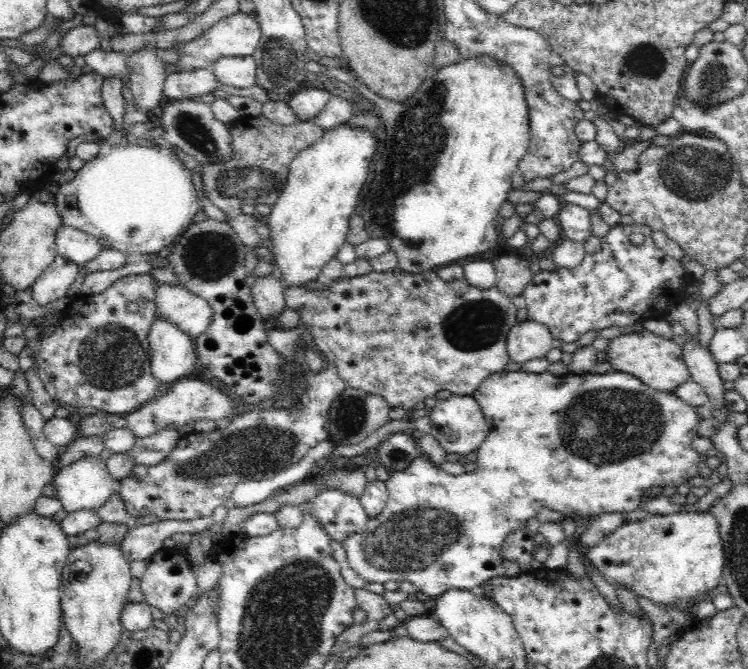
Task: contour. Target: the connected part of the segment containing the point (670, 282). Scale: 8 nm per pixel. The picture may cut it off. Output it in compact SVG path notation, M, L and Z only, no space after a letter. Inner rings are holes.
M644 224L613 226L605 237L601 238L602 248L596 254L587 254L580 268L567 270L556 267L552 272L542 272L533 276L522 292L528 310L527 320L536 321L548 327L554 339L564 342L577 341L590 330L601 330L612 326L635 326L639 329L644 321L665 319L666 308L680 304L680 296L690 284L683 264L666 256L652 240L652 230ZM639 232L644 237L642 244L634 245L630 235Z

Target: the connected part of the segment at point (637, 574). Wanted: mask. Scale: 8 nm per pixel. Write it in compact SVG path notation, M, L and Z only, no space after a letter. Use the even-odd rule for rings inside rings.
M685 512L655 515L641 521L624 523L596 546L587 547L587 568L595 566L612 585L624 584L632 594L640 594L654 604L690 610L688 601L714 588L726 564L720 524L710 512Z

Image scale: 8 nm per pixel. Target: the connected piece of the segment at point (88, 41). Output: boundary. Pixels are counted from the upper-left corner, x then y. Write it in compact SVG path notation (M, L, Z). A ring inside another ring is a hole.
M92 19L85 24L70 29L60 44L60 50L72 57L89 54L100 49L100 35L95 29Z

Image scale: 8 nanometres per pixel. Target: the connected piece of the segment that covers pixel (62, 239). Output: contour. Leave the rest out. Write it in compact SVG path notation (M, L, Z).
M62 225L57 232L56 250L58 255L78 266L85 266L98 258L104 248L99 240L91 234Z

